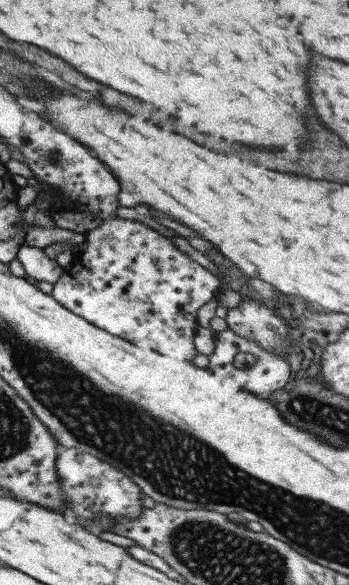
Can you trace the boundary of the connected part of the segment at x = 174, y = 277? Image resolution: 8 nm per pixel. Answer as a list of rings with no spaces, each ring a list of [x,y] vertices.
[[[115,217],[105,219],[101,225],[85,233],[83,243],[83,253],[73,255],[71,267],[51,287],[51,297],[61,303],[67,311],[73,311],[75,315],[83,317],[87,323],[93,323],[95,327],[111,335],[127,339],[143,351],[155,351],[159,355],[177,357],[185,361],[195,359],[199,355],[193,347],[193,337],[199,327],[197,309],[217,295],[217,277],[211,271],[199,267],[195,261],[191,261],[167,237],[161,237],[159,233],[137,221]]]

